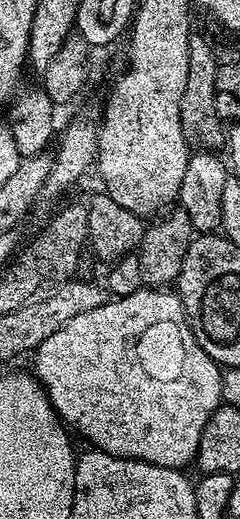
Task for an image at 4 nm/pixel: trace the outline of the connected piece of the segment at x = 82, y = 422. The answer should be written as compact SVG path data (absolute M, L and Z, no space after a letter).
M145 285L138 293L130 293L130 297L121 299L112 297L102 305L98 305L98 309L78 313L78 317L66 321L66 325L62 325L62 329L58 329L58 333L46 337L46 341L37 345L34 358L36 358L34 378L44 387L44 392L48 394L48 399L52 402L52 408L55 409L61 420L73 428L76 426L92 442L89 444L95 450L105 451L123 459L144 459L148 463L163 467L187 468L187 463L191 464L195 460L196 454L200 452L200 438L202 429L206 429L206 421L210 421L210 417L222 403L224 377L221 364L214 362L204 352L202 345L198 345L188 320L184 317L184 306L179 294L172 289L157 289Z

